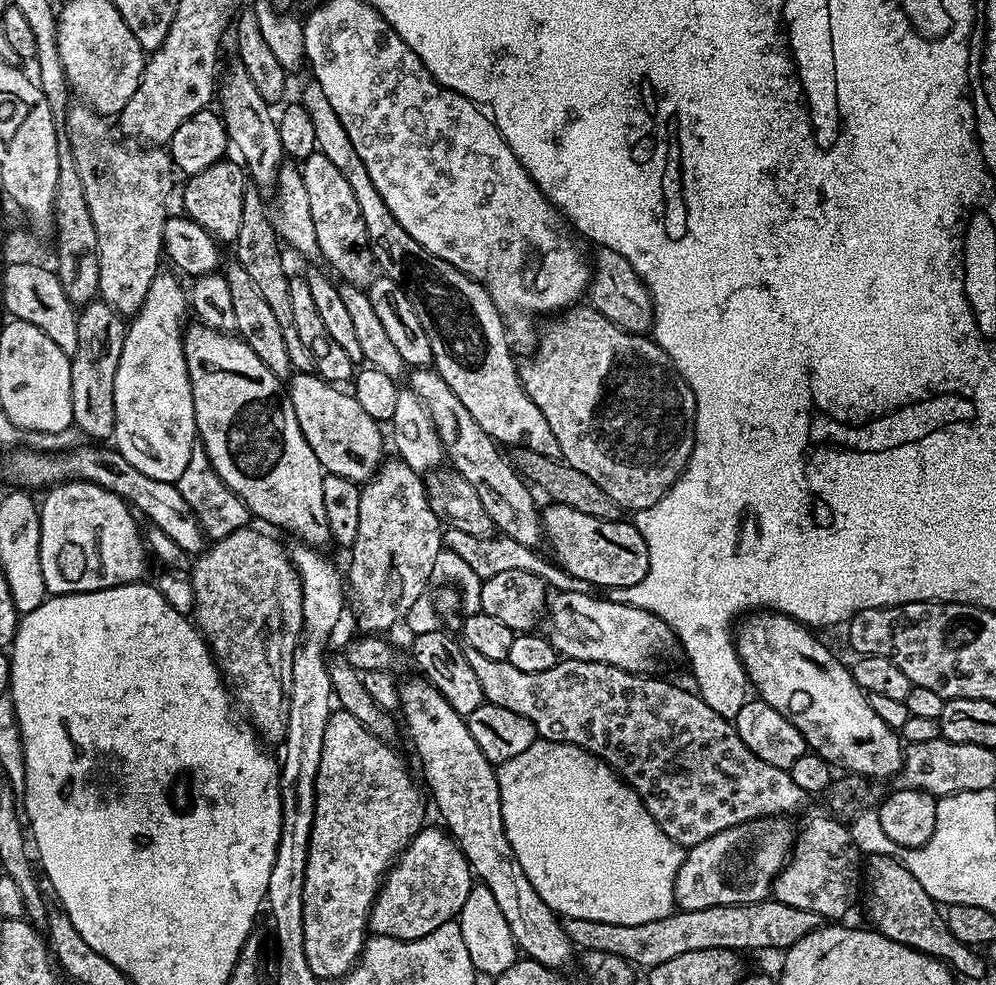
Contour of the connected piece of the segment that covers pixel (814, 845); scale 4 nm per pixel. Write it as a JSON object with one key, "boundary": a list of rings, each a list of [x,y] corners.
{"boundary":[[[812,816],[801,827],[798,839],[788,857],[787,864],[776,876],[772,884],[771,895],[778,902],[786,902],[786,906],[794,906],[798,910],[814,910],[821,918],[836,922],[852,907],[857,907],[862,896],[862,854],[858,846],[854,846],[852,829],[847,823],[839,824],[832,816]]]}

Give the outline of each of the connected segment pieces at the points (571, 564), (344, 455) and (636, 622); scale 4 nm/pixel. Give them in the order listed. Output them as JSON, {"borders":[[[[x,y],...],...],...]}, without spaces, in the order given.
{"borders":[[[[549,503],[543,509],[542,519],[547,547],[552,547],[556,560],[576,580],[597,584],[600,588],[629,588],[648,573],[648,547],[638,534],[635,523],[624,524],[623,519],[606,521],[582,514],[570,506]]],[[[296,372],[287,381],[286,400],[291,404],[298,418],[298,426],[306,442],[310,442],[325,473],[333,472],[357,482],[368,481],[375,475],[386,456],[386,436],[380,433],[378,421],[358,406],[351,391],[330,384],[315,374]]],[[[560,592],[551,597],[546,608],[546,635],[548,640],[556,647],[561,657],[569,660],[585,660],[586,662],[602,662],[610,666],[618,666],[627,672],[644,674],[656,664],[663,656],[677,651],[678,641],[676,633],[662,618],[650,614],[646,610],[638,610],[629,604],[621,604],[619,599],[599,600],[588,592]]]]}

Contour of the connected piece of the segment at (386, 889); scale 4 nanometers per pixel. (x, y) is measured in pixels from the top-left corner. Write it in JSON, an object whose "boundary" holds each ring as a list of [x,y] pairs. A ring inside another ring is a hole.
{"boundary":[[[425,826],[388,869],[372,910],[368,928],[377,936],[417,940],[443,924],[451,924],[472,892],[474,877],[468,859],[443,827]]]}

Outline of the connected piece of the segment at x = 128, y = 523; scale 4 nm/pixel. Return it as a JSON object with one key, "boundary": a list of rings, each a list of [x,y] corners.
{"boundary":[[[69,480],[67,484],[51,485],[39,501],[40,561],[42,578],[53,596],[71,596],[73,592],[97,592],[119,584],[134,584],[145,579],[150,553],[142,528],[136,525],[133,509],[110,490],[86,480]]]}

